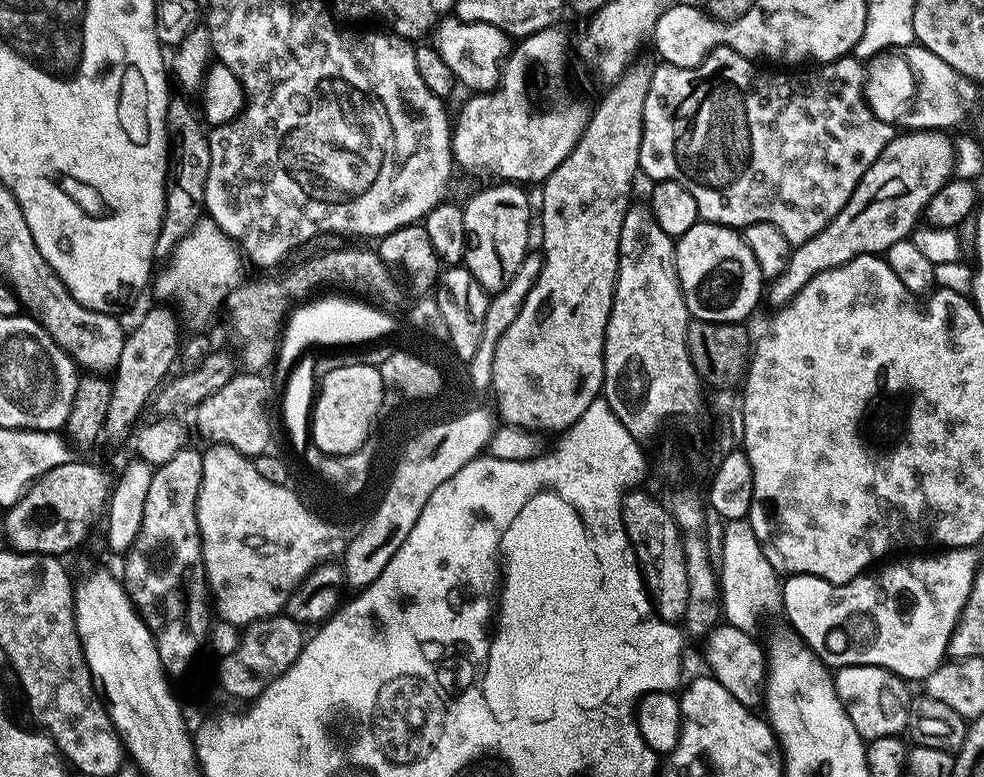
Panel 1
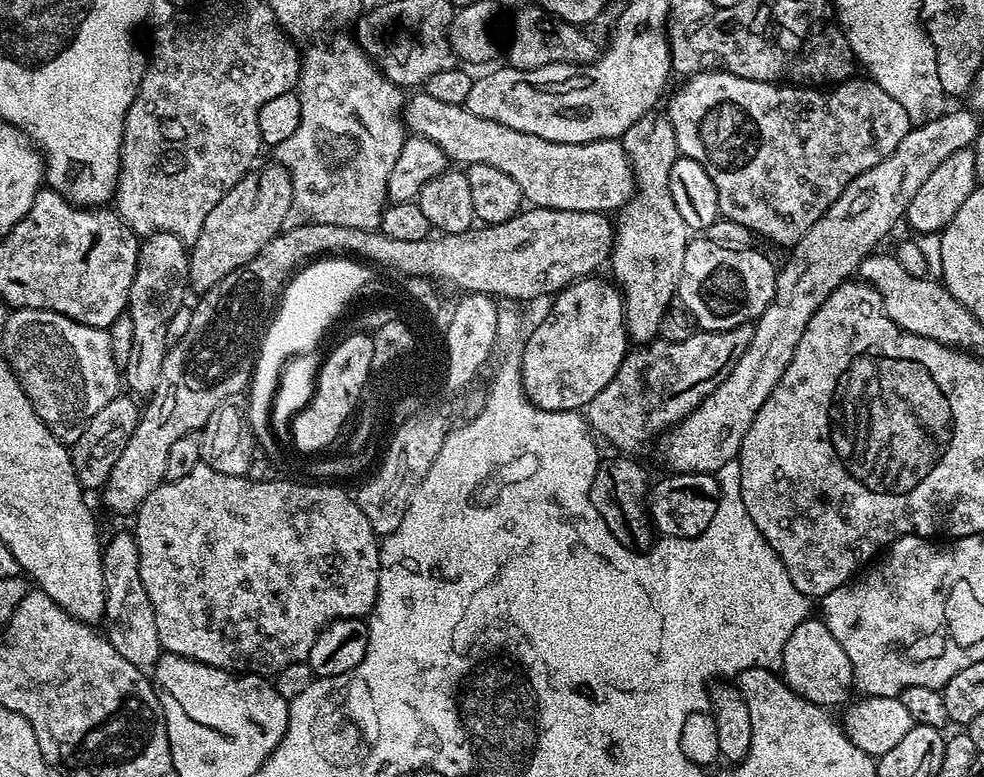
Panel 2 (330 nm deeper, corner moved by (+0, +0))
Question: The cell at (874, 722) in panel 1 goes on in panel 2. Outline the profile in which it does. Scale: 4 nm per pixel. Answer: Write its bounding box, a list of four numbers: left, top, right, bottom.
[782,618,854,704]

